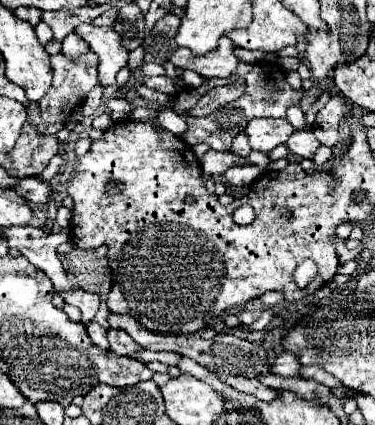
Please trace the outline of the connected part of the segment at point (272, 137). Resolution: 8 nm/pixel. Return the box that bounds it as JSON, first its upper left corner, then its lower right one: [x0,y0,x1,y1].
[245,119,295,153]

